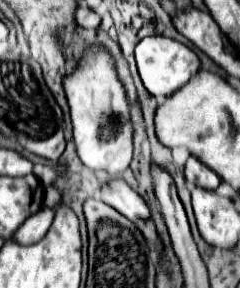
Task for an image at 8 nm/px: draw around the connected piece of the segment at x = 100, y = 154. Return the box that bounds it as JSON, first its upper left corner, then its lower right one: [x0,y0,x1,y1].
[63,45,133,175]

